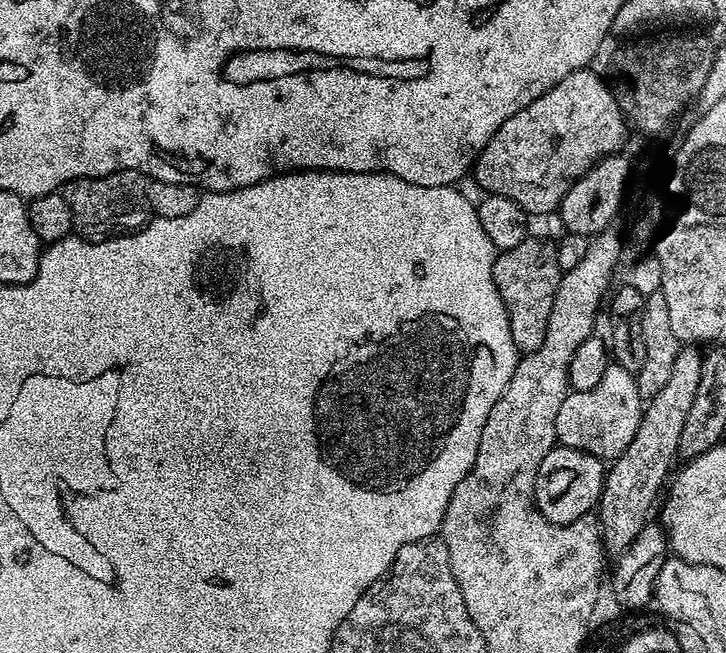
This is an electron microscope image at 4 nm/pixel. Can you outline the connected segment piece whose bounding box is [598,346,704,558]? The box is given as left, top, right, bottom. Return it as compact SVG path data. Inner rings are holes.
M696 346L681 347L678 358L674 358L674 367L670 369L666 386L662 386L662 390L658 390L658 394L651 396L644 404L638 434L634 434L630 446L626 446L623 454L611 461L607 469L598 501L598 523L604 551L609 557L618 558L628 551L641 530L649 527L648 515L655 504L657 507L658 497L673 471L672 459L677 459L680 450L682 426L686 426L694 394L698 394L698 382L704 369L704 356L700 350Z

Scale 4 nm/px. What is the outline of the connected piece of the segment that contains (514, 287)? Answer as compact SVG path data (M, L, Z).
M529 235L518 246L503 249L494 262L492 277L494 286L506 306L510 318L510 338L514 338L517 353L533 352L542 346L546 338L546 326L550 322L550 310L554 310L554 294L558 294L560 277L556 245L551 239L539 240Z

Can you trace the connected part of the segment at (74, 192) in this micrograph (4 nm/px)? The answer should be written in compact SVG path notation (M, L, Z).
M118 170L105 176L87 176L66 182L62 189L70 206L73 229L85 238L111 238L135 232L150 219L146 186L149 177L138 170Z

